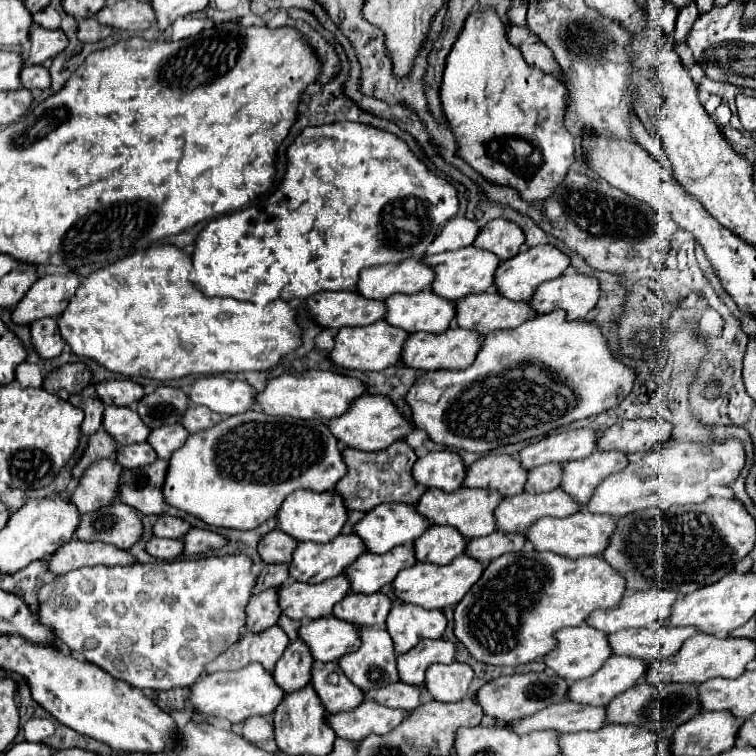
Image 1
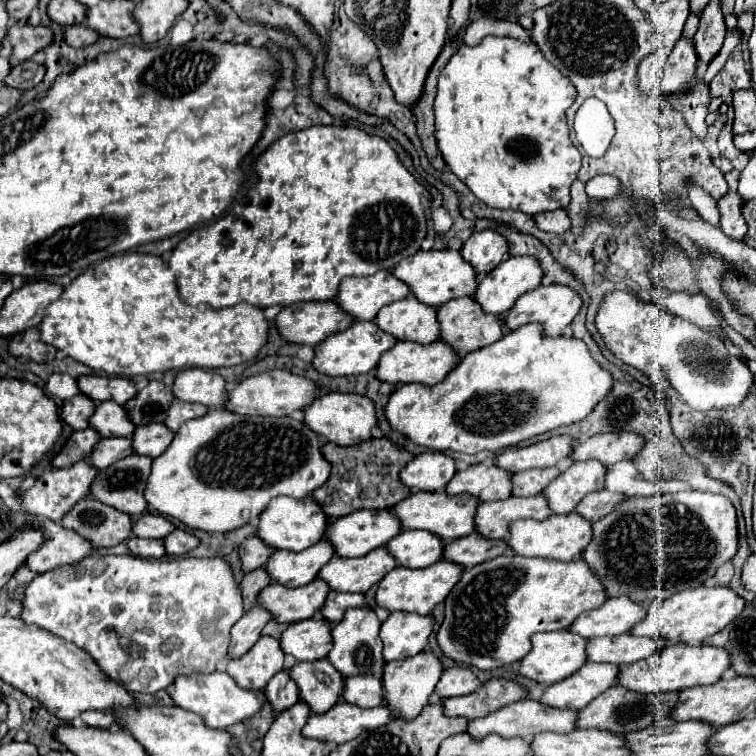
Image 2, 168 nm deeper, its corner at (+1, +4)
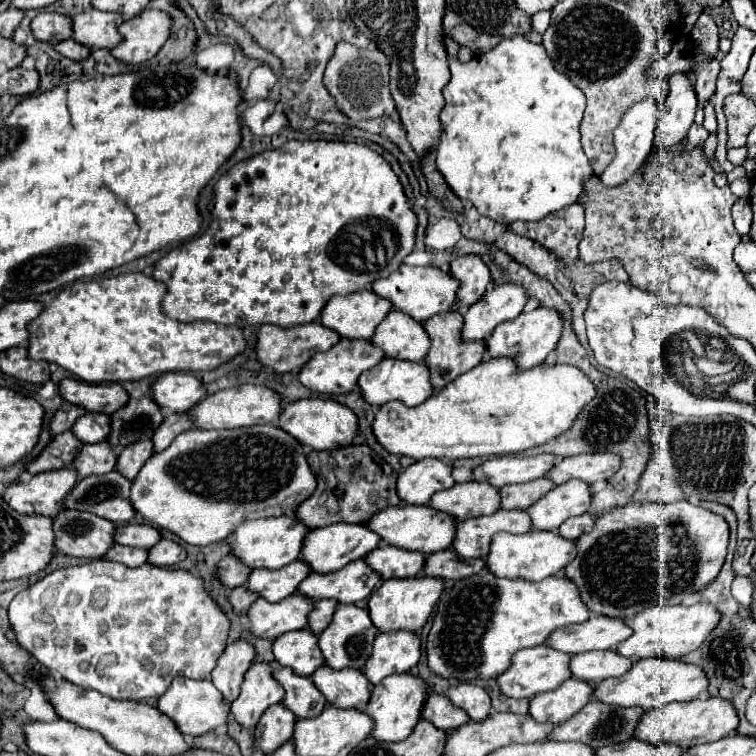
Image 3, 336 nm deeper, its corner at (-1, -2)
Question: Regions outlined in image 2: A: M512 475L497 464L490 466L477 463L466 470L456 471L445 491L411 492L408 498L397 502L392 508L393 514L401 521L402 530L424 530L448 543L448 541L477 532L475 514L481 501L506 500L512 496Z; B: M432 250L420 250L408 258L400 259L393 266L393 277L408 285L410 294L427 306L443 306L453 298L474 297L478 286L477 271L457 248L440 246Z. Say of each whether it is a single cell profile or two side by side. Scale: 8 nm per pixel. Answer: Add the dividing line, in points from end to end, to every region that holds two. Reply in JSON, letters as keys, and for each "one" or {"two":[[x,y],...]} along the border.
{"A":{"two":[[444,491],[451,494],[471,493],[480,501]]},"B":"one"}

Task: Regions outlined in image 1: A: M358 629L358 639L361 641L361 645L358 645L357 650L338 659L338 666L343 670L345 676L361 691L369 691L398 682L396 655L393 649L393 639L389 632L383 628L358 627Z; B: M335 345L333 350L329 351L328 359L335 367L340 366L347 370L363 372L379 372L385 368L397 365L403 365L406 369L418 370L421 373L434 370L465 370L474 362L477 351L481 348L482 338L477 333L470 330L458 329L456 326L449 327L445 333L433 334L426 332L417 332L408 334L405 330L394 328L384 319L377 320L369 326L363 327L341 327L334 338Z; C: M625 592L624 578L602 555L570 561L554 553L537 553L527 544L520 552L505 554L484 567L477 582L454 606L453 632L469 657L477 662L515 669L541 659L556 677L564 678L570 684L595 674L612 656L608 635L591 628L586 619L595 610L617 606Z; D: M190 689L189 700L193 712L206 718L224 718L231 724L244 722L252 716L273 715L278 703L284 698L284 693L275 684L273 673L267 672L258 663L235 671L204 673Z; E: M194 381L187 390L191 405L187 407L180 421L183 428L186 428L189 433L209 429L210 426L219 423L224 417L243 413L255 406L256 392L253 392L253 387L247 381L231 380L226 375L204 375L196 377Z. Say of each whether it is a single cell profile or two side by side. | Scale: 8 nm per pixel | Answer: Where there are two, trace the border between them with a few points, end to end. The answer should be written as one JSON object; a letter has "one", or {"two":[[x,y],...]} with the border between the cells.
{"A":"one","B":{"two":[[410,334],[401,346],[400,362]]},"C":{"two":[[585,623],[559,629],[553,635],[553,646],[541,659]]},"D":"one","E":{"two":[[191,404],[205,405],[223,417]]}}

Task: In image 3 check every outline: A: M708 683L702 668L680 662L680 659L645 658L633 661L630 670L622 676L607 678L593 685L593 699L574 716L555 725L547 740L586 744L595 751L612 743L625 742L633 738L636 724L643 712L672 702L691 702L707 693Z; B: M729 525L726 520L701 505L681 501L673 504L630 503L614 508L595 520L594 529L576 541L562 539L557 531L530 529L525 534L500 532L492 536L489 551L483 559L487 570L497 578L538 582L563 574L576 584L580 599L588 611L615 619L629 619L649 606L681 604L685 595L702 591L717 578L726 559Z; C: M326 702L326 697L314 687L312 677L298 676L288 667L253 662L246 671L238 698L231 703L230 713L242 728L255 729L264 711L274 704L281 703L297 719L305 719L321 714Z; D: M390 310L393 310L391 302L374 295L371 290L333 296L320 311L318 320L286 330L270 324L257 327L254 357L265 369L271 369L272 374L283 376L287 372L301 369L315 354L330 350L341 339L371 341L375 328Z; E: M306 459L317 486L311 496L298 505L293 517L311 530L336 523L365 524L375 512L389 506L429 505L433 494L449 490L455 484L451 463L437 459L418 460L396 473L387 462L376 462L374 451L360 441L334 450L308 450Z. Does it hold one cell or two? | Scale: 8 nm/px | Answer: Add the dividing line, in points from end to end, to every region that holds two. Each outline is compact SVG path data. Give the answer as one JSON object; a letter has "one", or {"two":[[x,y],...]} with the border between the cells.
{"A":{"two":[[593,699],[621,707],[636,706],[644,711]]},"B":{"two":[[575,541],[576,553],[562,569],[562,573]]},"C":{"two":[[274,666],[272,668],[272,676],[284,692],[281,702]]},"D":{"two":[[318,320],[323,326],[329,327],[341,338]]},"E":{"two":[[399,473],[396,476],[395,489],[402,503]]}}

